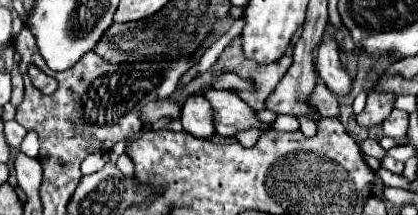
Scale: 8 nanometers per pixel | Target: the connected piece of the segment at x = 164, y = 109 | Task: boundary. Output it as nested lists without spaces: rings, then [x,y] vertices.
[[[159,99],[159,101],[151,101],[147,103],[143,109],[141,109],[143,117],[141,121],[143,123],[155,123],[157,119],[161,117],[169,117],[169,119],[179,119],[179,113],[181,113],[181,105],[179,101],[175,99]]]

